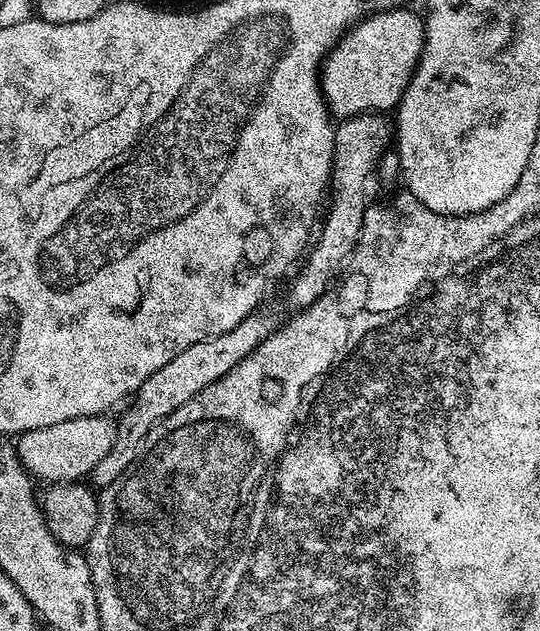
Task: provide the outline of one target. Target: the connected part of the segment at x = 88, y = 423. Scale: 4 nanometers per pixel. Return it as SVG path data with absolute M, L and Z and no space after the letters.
M105 414L76 417L60 421L60 425L48 425L44 429L21 432L16 439L18 462L22 464L27 475L35 480L43 479L43 484L46 485L85 480L96 461L101 461L104 453L112 449L116 423L113 418L106 418L110 417Z

